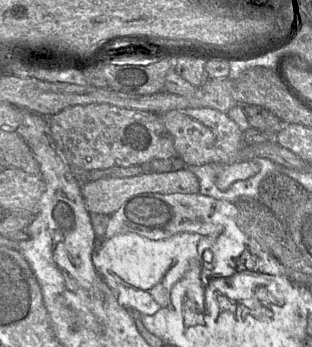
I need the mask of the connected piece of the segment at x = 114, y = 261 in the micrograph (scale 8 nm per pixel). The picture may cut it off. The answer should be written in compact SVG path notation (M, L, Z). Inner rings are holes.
M184 232L162 240L151 240L136 233L121 233L111 238L97 239L92 252L92 262L103 281L115 294L120 305L136 309L142 315L154 315L161 308L172 306L171 290L189 270L194 260L198 261L197 245L201 234Z

